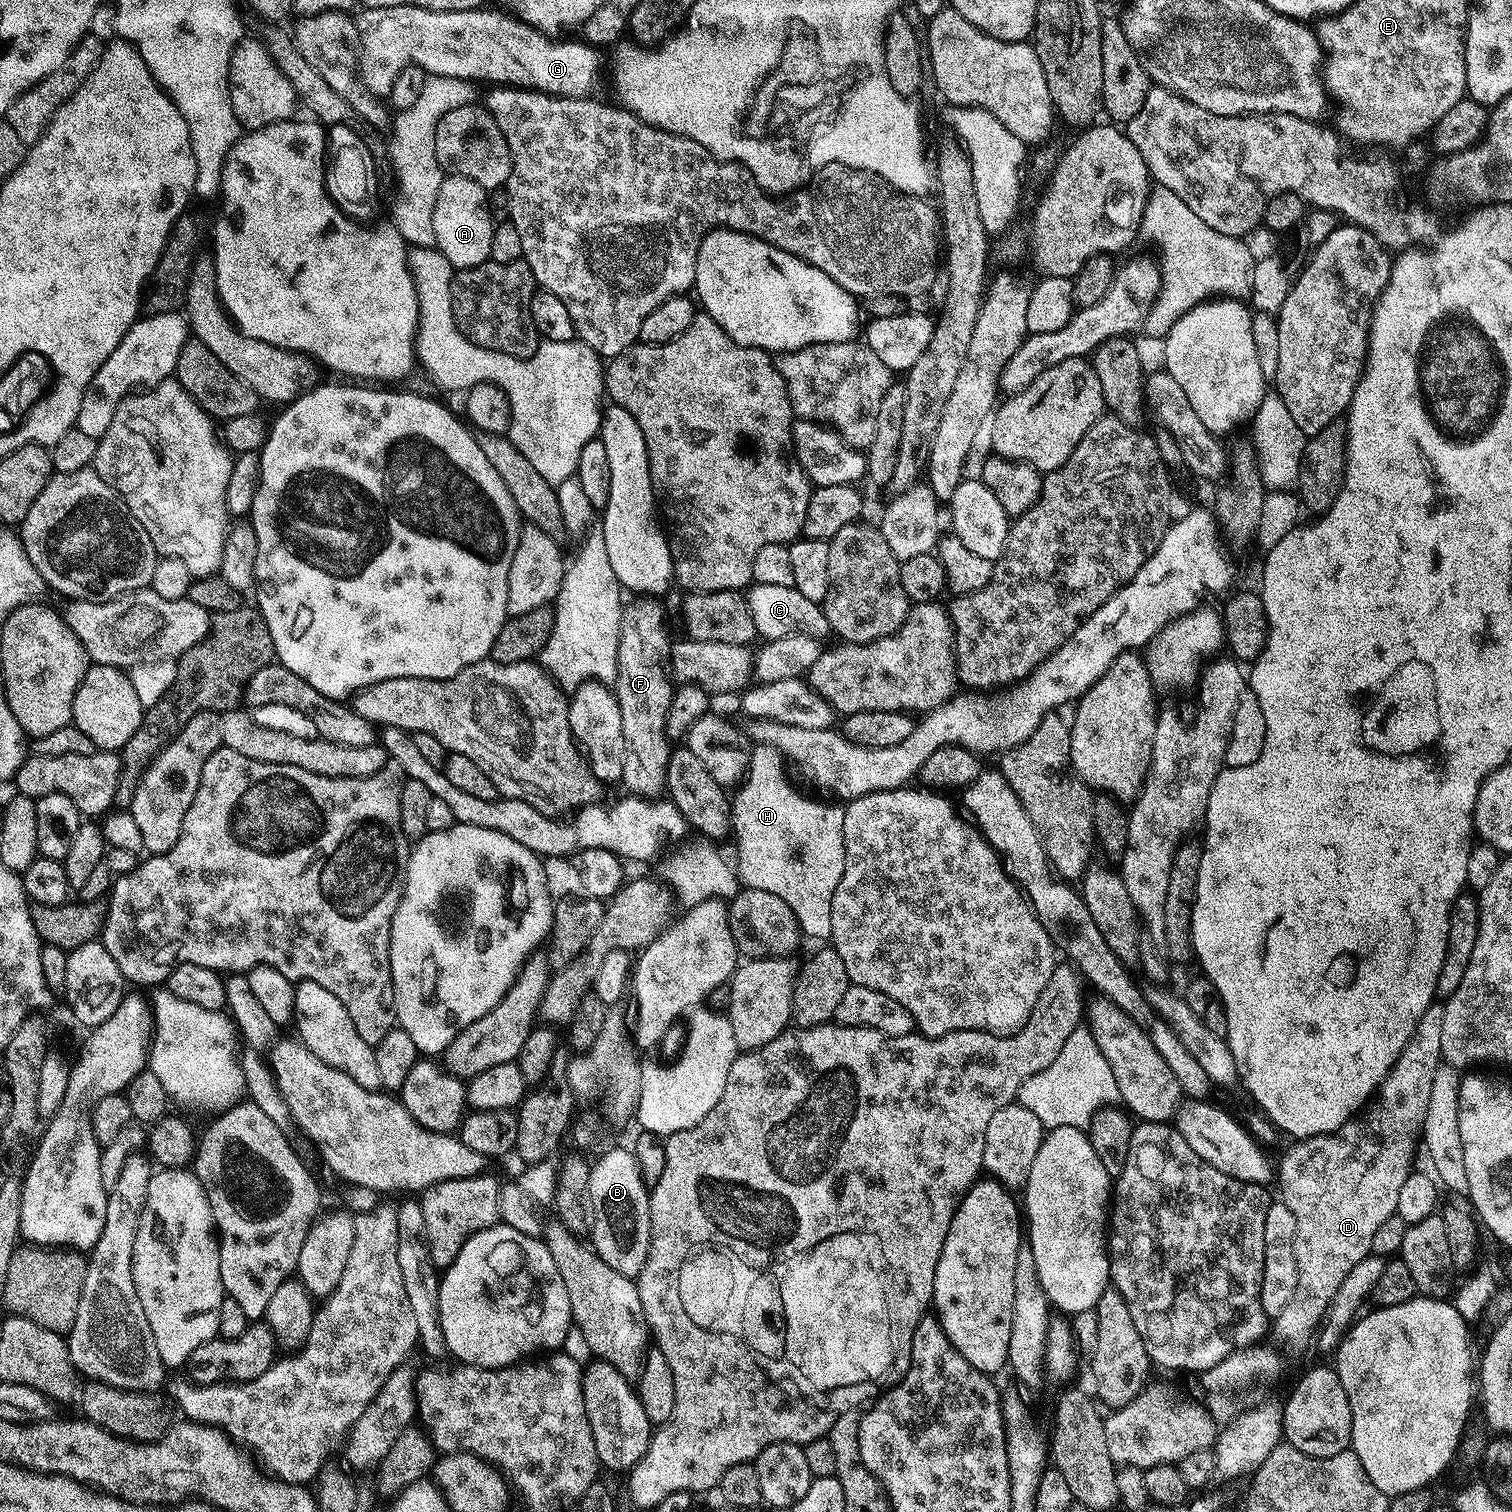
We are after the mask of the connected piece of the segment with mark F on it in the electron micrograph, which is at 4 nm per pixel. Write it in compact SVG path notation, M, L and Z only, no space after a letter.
M636 598L632 605L623 609L620 617L620 641L616 655L616 683L614 691L622 710L622 734L628 743L630 766L624 770L623 787L629 788L633 797L656 798L665 791L668 783L668 754L670 741L666 735L666 714L674 691L669 672L668 628L664 625L664 608L656 598Z

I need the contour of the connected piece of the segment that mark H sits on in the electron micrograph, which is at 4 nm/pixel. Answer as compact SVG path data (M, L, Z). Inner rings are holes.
M760 742L751 749L751 764L748 765L746 779L739 785L740 793L733 795L730 800L731 831L734 836L736 832L734 868L743 887L766 890L782 898L782 902L790 906L801 933L807 939L809 936L812 940L820 940L816 942L828 942L832 938L830 910L834 890L838 890L838 882L844 873L844 808L819 804L816 800L799 796L784 777L784 764L784 753L770 743Z

